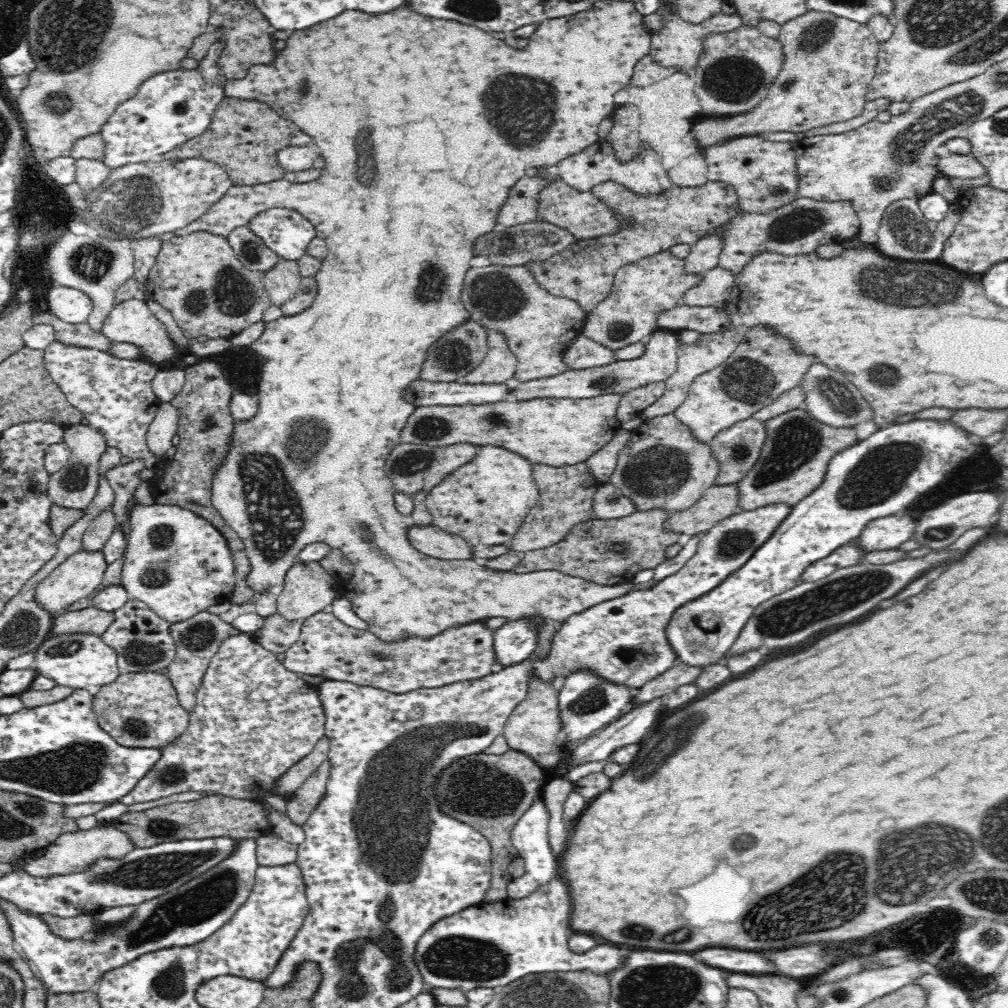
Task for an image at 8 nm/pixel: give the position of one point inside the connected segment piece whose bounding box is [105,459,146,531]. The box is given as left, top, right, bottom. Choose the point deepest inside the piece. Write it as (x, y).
(124, 480)

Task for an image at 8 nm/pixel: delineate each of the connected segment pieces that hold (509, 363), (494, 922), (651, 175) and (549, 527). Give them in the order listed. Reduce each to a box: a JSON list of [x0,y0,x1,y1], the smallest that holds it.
[[461,328,517,384],[414,880,626,989],[556,140,674,197],[508,462,605,551]]

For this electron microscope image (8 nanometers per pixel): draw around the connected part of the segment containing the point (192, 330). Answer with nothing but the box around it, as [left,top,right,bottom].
[145,231,271,339]

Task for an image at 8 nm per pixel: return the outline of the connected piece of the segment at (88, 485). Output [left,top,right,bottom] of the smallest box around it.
[47,425,108,509]

